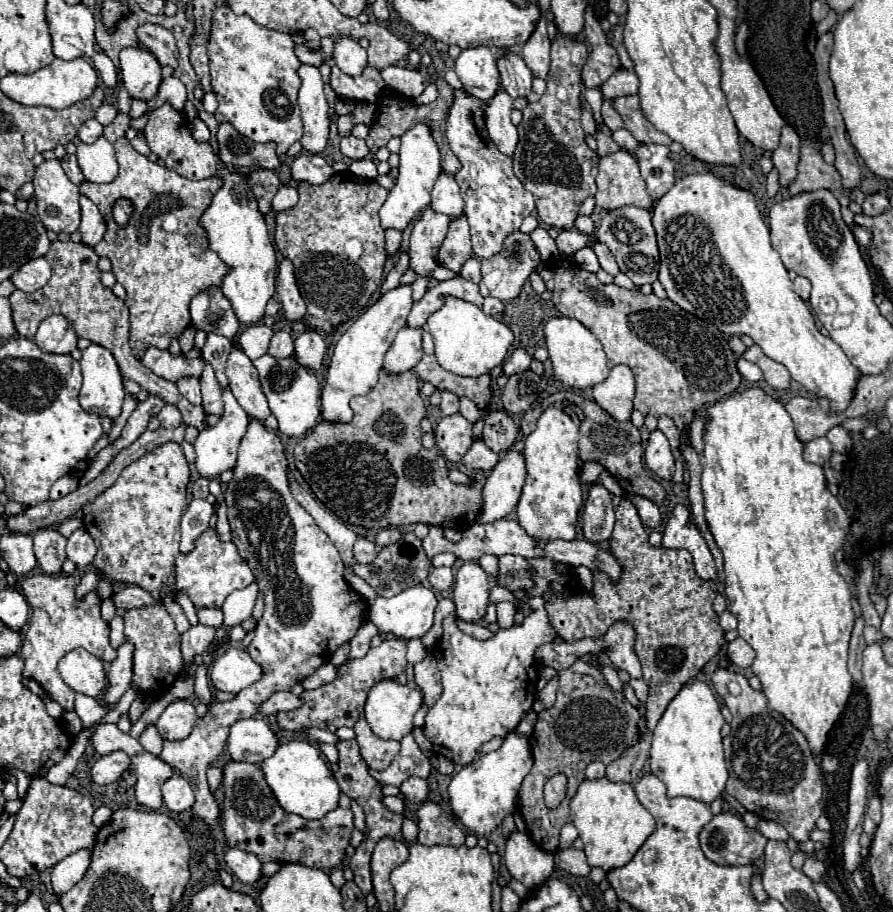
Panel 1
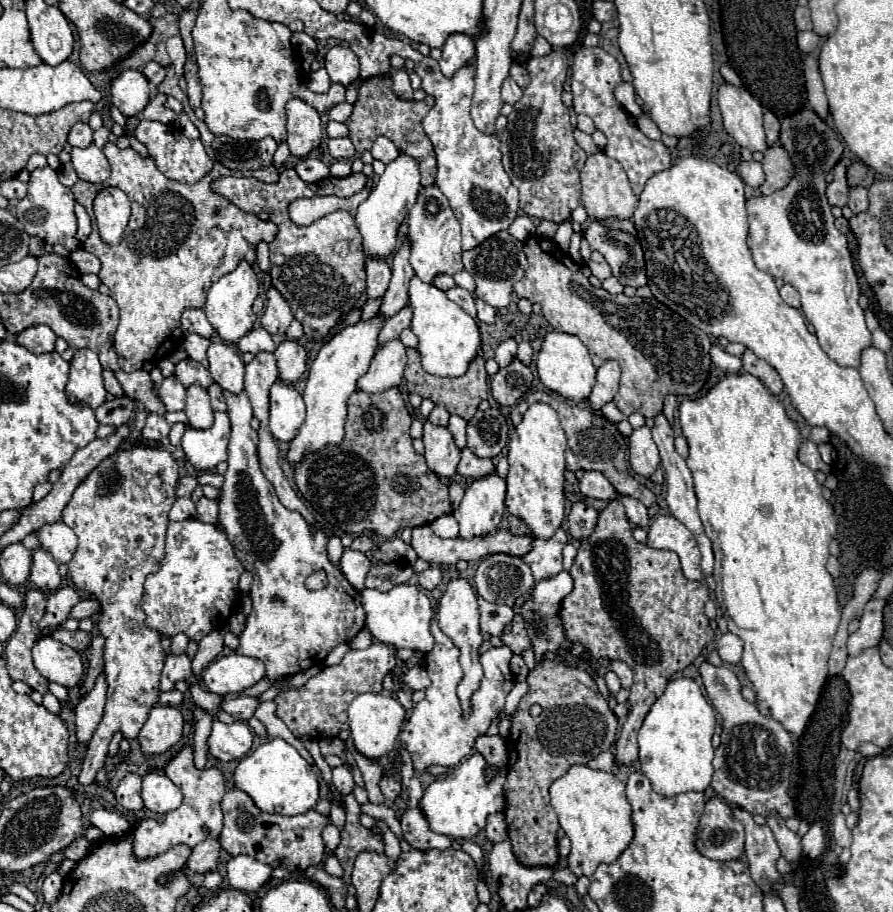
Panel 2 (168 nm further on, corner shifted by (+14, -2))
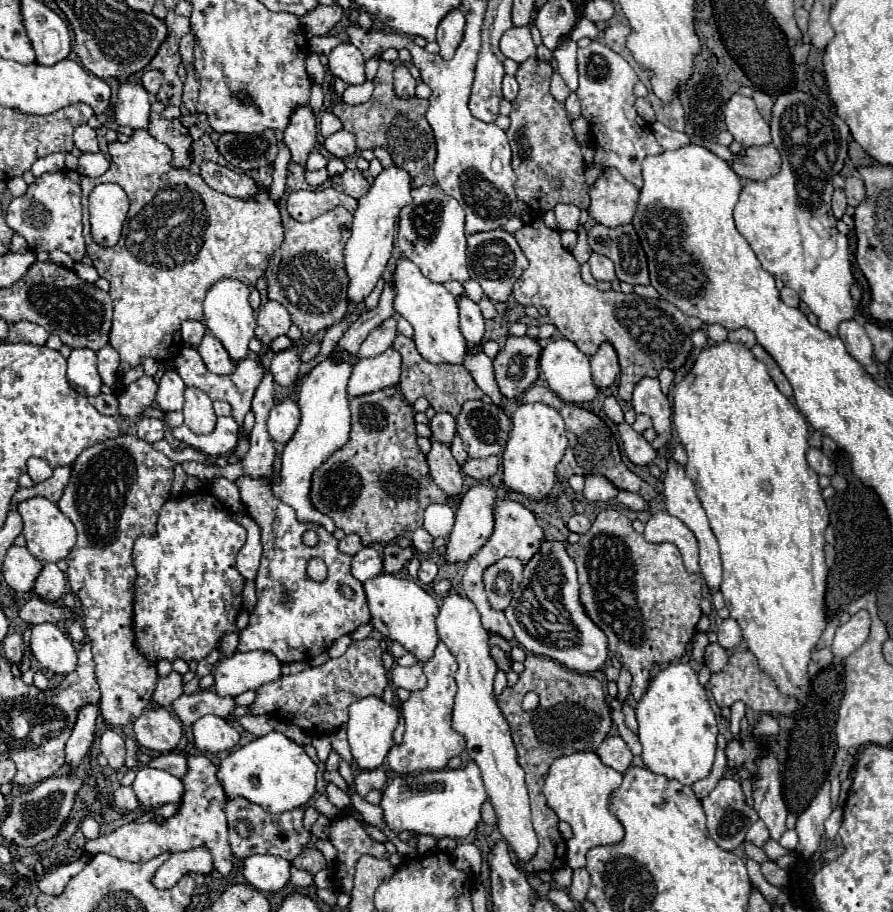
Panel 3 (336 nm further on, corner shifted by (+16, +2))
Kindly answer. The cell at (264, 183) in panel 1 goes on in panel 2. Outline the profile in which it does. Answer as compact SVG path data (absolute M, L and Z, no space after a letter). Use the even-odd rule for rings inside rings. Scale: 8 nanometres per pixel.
M108 142L104 148L106 158L110 160L112 174L102 184L90 184L90 182L76 182L72 186L72 192L76 196L76 202L80 202L86 212L92 218L92 200L96 198L98 190L106 186L118 186L124 190L132 202L132 216L130 224L124 232L124 238L118 246L108 246L98 236L98 228L92 218L92 234L84 240L82 248L92 252L100 262L100 280L110 288L110 296L120 306L120 324L114 334L114 348L118 354L118 364L124 372L134 372L144 366L144 362L156 362L162 358L168 358L174 348L180 346L180 316L186 308L202 308L206 302L208 288L220 280L224 274L230 274L242 260L246 260L250 266L256 262L256 246L258 242L270 242L274 240L278 226L272 220L260 220L254 214L246 214L234 204L230 204L226 198L212 192L210 182L220 176L260 178L262 182L276 182L278 180L278 168L268 166L258 170L230 170L222 166L220 162L214 164L214 168L196 184L180 184L176 180L166 178L154 164L154 158L142 158L136 150L126 148L120 150L116 144Z

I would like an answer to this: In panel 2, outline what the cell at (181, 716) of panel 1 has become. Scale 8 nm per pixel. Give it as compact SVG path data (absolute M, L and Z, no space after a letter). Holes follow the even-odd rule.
M160 704L154 706L138 734L140 750L146 756L158 756L170 750L174 744L180 742L182 726L184 726L184 718L178 708L160 706Z

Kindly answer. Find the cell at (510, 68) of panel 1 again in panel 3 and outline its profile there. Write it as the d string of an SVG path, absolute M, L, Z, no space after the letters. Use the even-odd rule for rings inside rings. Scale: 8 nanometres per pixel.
M504 76L502 92L504 92L504 98L510 100L510 102L516 98L516 94L518 94L518 82L516 82L514 76Z

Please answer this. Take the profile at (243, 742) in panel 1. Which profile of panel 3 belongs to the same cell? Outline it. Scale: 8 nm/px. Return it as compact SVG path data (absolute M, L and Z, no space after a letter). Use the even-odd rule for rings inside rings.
M202 716L192 726L194 744L202 752L224 752L232 750L240 742L240 732L224 718Z

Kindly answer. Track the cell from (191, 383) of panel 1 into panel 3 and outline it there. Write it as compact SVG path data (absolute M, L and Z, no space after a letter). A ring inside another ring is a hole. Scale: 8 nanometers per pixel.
M166 370L162 380L158 382L158 394L156 394L156 402L160 404L160 408L164 412L174 412L174 410L182 410L184 406L184 382L178 376L176 370Z

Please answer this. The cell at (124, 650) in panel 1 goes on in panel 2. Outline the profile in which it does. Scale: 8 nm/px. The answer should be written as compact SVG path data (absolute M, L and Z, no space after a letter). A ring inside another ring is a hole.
M100 674L94 690L86 694L82 702L76 706L76 738L82 746L88 746L94 730L98 728L104 704L106 704L106 680L104 674Z

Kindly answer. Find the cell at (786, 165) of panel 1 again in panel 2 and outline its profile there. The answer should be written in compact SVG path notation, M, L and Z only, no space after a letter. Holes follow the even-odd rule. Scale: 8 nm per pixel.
M764 110L764 130L766 130L768 146L772 146L780 134L780 120L770 110Z

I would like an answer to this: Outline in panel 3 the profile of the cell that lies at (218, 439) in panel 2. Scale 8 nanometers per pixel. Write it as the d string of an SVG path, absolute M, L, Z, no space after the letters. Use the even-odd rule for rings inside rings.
M220 416L214 432L210 432L210 434L194 434L184 424L180 428L172 428L174 438L182 440L184 444L188 444L212 458L230 454L236 448L236 442L238 442L236 432L238 432L238 424L234 422L232 416Z

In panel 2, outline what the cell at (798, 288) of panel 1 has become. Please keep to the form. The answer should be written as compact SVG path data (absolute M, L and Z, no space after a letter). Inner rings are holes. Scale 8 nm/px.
M784 284L784 286L780 288L780 296L782 296L782 300L784 300L788 306L800 308L800 294L798 294L790 284Z

